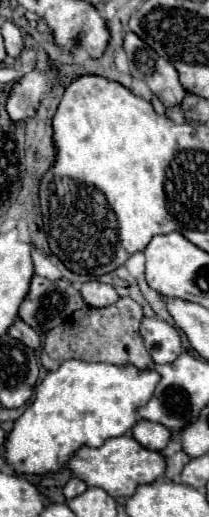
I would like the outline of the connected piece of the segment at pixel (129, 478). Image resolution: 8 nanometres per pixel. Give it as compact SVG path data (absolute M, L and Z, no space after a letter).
M119 436L119 438L109 438L101 448L83 446L69 458L67 468L75 478L83 480L87 486L99 486L105 492L109 492L113 498L121 500L129 498L137 484L149 484L159 476L163 476L165 460L159 452L143 448L135 438Z

